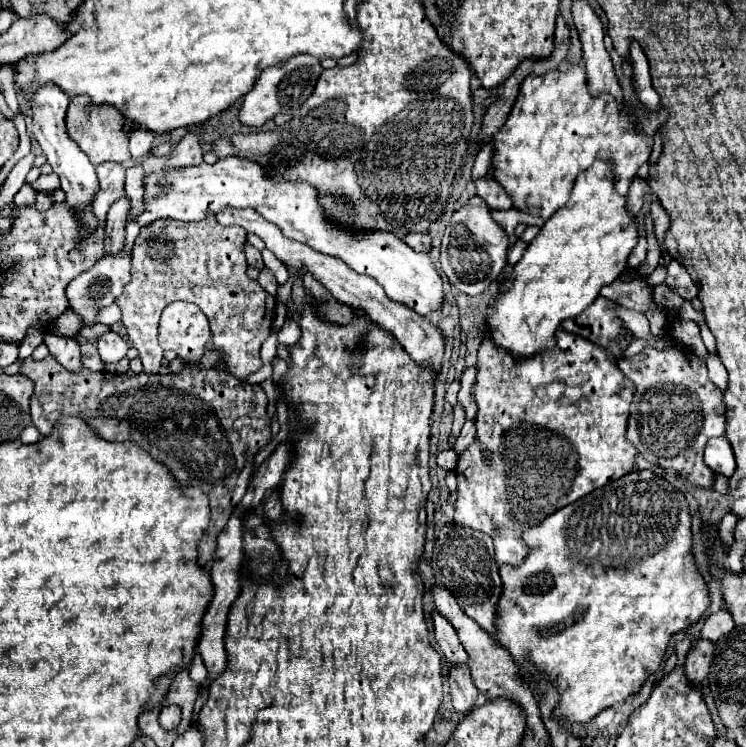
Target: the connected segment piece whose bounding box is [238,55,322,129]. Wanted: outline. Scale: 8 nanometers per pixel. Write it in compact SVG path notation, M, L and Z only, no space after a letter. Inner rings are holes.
M298 55L298 57L288 59L282 65L264 69L264 73L260 73L260 77L256 79L256 85L252 87L252 91L242 99L242 107L238 111L240 123L244 123L246 127L258 129L266 125L268 121L272 121L278 113L294 113L312 95L312 89L320 73L322 73L320 59L310 57L310 55Z

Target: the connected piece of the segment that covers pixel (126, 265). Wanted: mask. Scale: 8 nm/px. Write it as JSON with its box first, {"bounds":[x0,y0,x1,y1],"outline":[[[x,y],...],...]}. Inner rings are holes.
{"bounds":[66,251,132,323],"outline":[[[130,251],[106,253],[90,271],[78,275],[76,281],[72,281],[68,285],[66,295],[68,295],[70,307],[76,313],[80,313],[80,317],[84,319],[84,323],[96,323],[98,309],[114,303],[114,299],[122,293],[122,287],[132,279],[132,275],[130,275],[130,261],[132,261],[132,253]]]}

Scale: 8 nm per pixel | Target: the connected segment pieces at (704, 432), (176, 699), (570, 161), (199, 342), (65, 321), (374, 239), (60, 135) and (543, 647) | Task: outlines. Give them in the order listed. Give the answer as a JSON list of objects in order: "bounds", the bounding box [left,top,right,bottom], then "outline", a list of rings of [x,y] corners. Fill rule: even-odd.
[{"bounds":[608,335,724,487],"outline":[[[634,335],[614,341],[608,351],[618,359],[620,371],[634,381],[636,393],[630,407],[628,439],[638,453],[664,469],[672,469],[698,487],[712,487],[714,473],[704,465],[704,445],[710,437],[724,435],[724,401],[722,391],[708,379],[706,363],[686,345],[670,339],[666,349],[646,347],[634,357],[624,357]]]},{"bounds":[164,671,198,729],"outline":[[[180,671],[172,681],[168,695],[164,697],[164,705],[178,705],[182,709],[184,729],[190,725],[190,715],[196,697],[198,697],[198,685],[188,677],[188,671]]]},{"bounds":[490,63,652,219],"outline":[[[584,63],[570,65],[570,69],[556,71],[556,75],[528,75],[506,125],[494,135],[490,177],[512,195],[518,211],[542,219],[550,219],[566,205],[578,173],[586,171],[596,159],[614,165],[616,189],[626,195],[652,151],[652,139],[638,131],[638,117],[640,113],[634,113],[626,101],[620,107],[608,93],[590,95]]]},{"bounds":[159,301,210,357],"outline":[[[174,301],[162,313],[159,322],[159,343],[165,351],[176,351],[180,357],[202,357],[206,343],[210,341],[210,327],[204,313],[186,301]]]},{"bounds":[50,311,84,337],"outline":[[[66,311],[60,319],[56,319],[52,325],[50,325],[50,333],[56,333],[56,335],[64,335],[64,337],[74,337],[84,325],[80,325],[80,317],[76,317],[76,313],[72,311]]]},{"bounds":[138,157,444,315],"outline":[[[226,157],[214,165],[200,163],[182,169],[160,169],[146,175],[144,193],[144,213],[138,217],[140,225],[150,225],[156,219],[180,219],[180,221],[200,221],[208,211],[216,213],[224,207],[254,209],[266,221],[274,223],[284,237],[300,241],[318,253],[336,257],[344,261],[350,269],[360,275],[374,277],[394,301],[400,301],[420,315],[428,315],[438,309],[444,299],[444,287],[440,271],[432,265],[426,253],[418,253],[408,247],[402,239],[390,231],[380,229],[358,229],[342,223],[334,223],[322,215],[318,203],[318,189],[308,185],[308,181],[290,181],[282,177],[270,177],[266,169],[244,157]],[[158,185],[172,185],[168,191],[160,191]]]},{"bounds":[32,85,98,227],"outline":[[[38,85],[38,89],[32,95],[32,137],[38,141],[48,163],[52,165],[54,173],[60,177],[62,189],[66,191],[68,205],[78,211],[78,217],[84,225],[94,227],[96,219],[90,213],[90,205],[98,191],[96,167],[90,163],[90,159],[78,149],[78,145],[66,133],[68,101],[70,101],[70,97],[64,95],[64,91],[58,89],[58,85]]]},{"bounds":[496,469,710,723],"outline":[[[642,469],[642,471],[632,471],[592,493],[588,493],[586,497],[578,499],[572,505],[566,505],[562,509],[558,509],[554,515],[546,517],[540,525],[530,527],[524,533],[524,541],[530,545],[528,557],[524,561],[524,565],[520,567],[510,567],[504,565],[500,567],[500,577],[504,583],[504,591],[498,603],[498,621],[496,621],[496,637],[500,641],[500,645],[504,649],[510,651],[510,655],[514,655],[516,663],[520,665],[520,673],[526,671],[526,663],[538,667],[540,671],[548,673],[550,677],[550,685],[554,685],[560,691],[560,703],[554,709],[556,717],[564,717],[570,723],[586,723],[592,717],[596,717],[600,711],[616,705],[616,703],[624,703],[628,695],[638,693],[644,685],[644,681],[648,679],[648,671],[656,671],[664,659],[664,651],[668,647],[668,641],[674,633],[688,629],[690,625],[698,623],[698,619],[702,617],[702,613],[708,609],[710,605],[710,597],[708,597],[708,585],[694,561],[692,555],[692,519],[690,519],[690,511],[688,511],[688,501],[684,497],[684,491],[678,487],[676,481],[666,481],[664,477],[656,477],[652,471]]]}]

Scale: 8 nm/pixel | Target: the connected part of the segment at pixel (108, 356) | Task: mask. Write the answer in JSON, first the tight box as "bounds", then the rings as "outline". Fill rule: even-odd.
{"bounds":[98,331,128,363],"outline":[[[108,331],[108,333],[98,337],[98,353],[100,353],[104,363],[120,361],[122,357],[126,357],[126,351],[128,351],[128,347],[118,333]]]}

